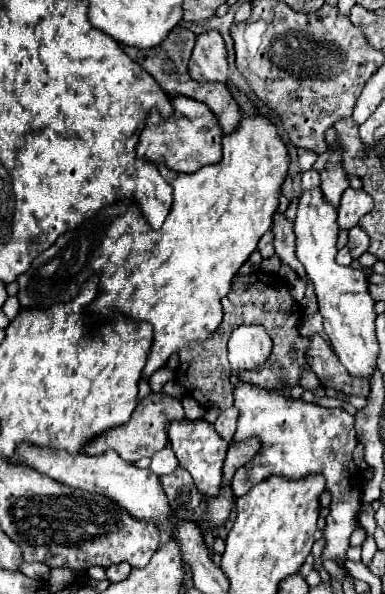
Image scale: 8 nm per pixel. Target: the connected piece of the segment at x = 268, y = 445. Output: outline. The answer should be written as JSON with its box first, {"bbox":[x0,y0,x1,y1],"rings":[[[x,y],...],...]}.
{"bbox":[231,384,363,568],"rings":[[[249,384],[237,386],[235,408],[239,410],[239,420],[233,442],[257,438],[261,442],[261,448],[247,464],[243,464],[235,472],[231,484],[233,496],[247,494],[257,482],[263,482],[269,476],[283,476],[289,480],[299,480],[315,474],[325,476],[325,488],[331,492],[331,506],[327,526],[323,528],[325,548],[321,558],[333,560],[345,568],[345,552],[349,548],[349,536],[357,528],[363,486],[363,474],[351,460],[351,452],[357,444],[353,416],[343,408],[323,408],[315,402],[309,404],[291,400],[269,390],[253,388]]]}

